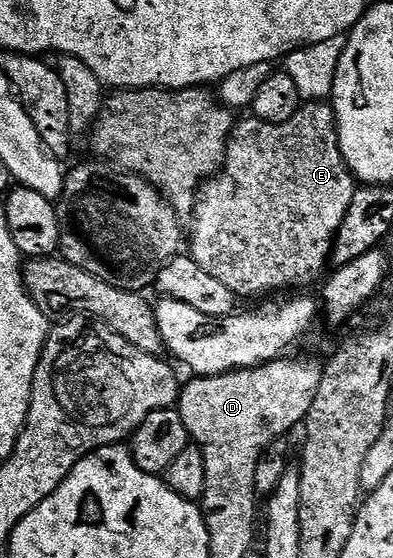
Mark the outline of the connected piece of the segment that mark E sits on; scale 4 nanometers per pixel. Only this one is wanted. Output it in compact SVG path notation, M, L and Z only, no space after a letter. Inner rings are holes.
M307 101L300 106L293 117L284 123L270 123L254 117L240 118L231 130L231 136L227 142L227 156L223 162L223 168L216 175L204 182L195 201L195 228L189 231L189 254L191 258L205 269L217 281L229 285L229 289L236 297L243 295L267 295L278 287L291 287L294 283L303 283L314 275L322 276L328 270L331 259L331 249L335 246L335 238L341 229L341 221L345 221L345 213L349 213L349 201L353 201L353 193L357 186L357 180L347 167L345 157L341 153L339 144L339 129L335 125L335 109L327 101Z

